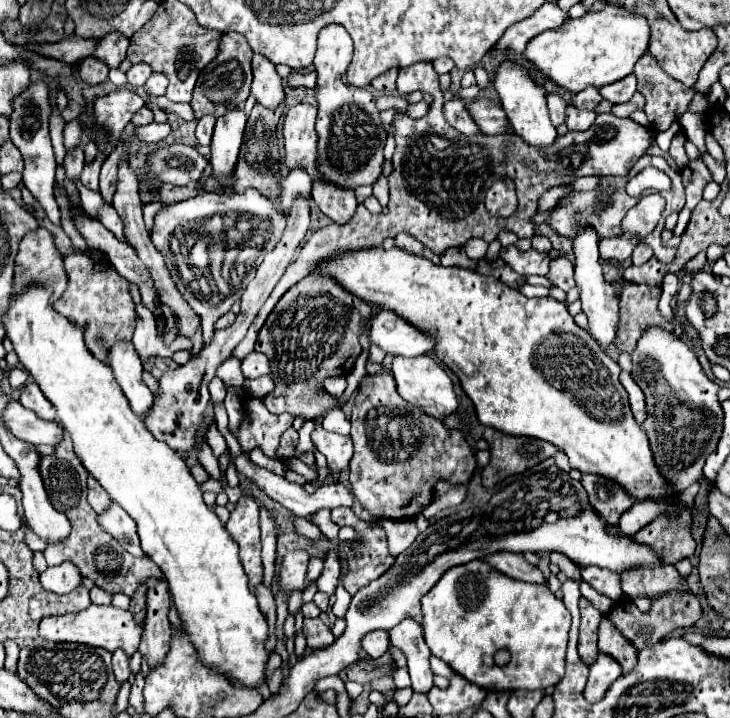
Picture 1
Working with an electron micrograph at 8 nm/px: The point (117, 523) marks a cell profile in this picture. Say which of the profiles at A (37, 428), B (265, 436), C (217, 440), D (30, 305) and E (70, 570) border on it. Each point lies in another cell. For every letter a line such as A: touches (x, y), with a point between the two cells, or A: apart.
A: apart
B: apart
C: apart
D: touches (135, 524)
E: apart

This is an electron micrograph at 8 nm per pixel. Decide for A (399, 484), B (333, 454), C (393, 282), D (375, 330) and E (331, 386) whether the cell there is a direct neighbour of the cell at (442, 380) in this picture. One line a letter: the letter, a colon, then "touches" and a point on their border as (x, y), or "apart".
A: touches (411, 403)
B: apart
C: touches (436, 358)
D: touches (412, 356)
E: apart

